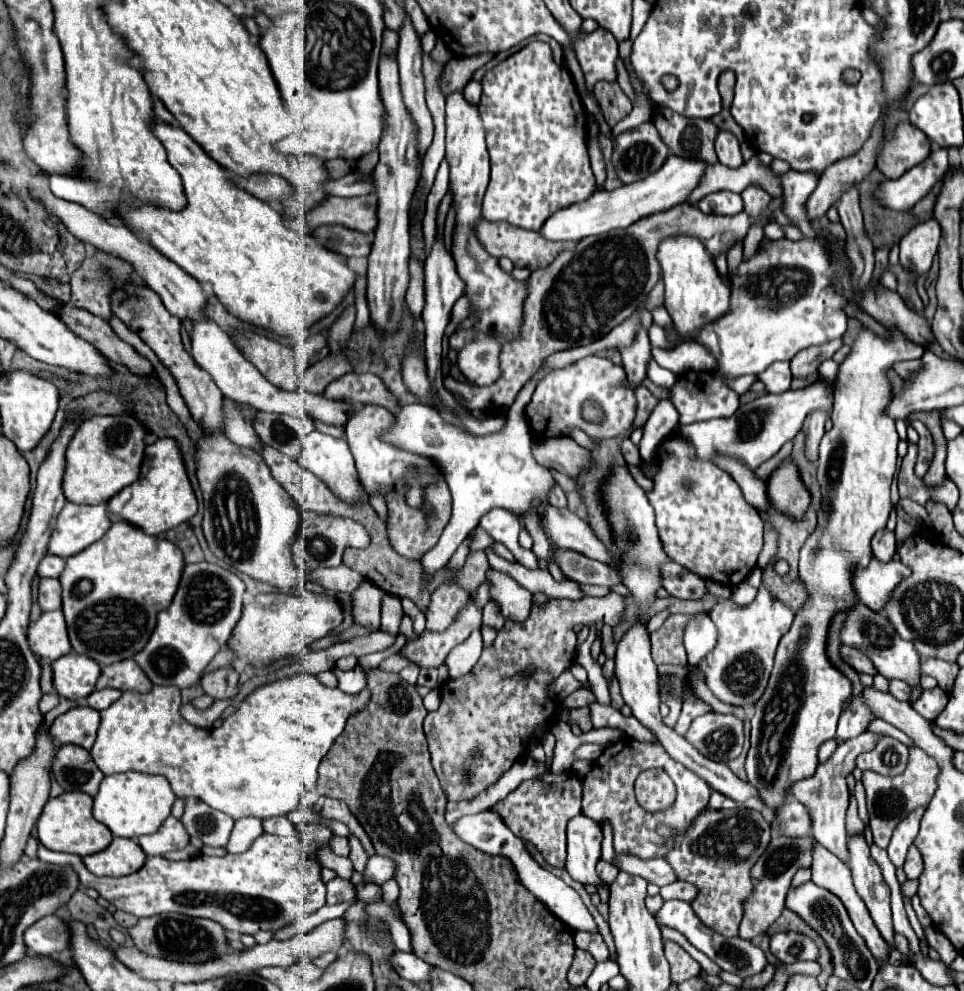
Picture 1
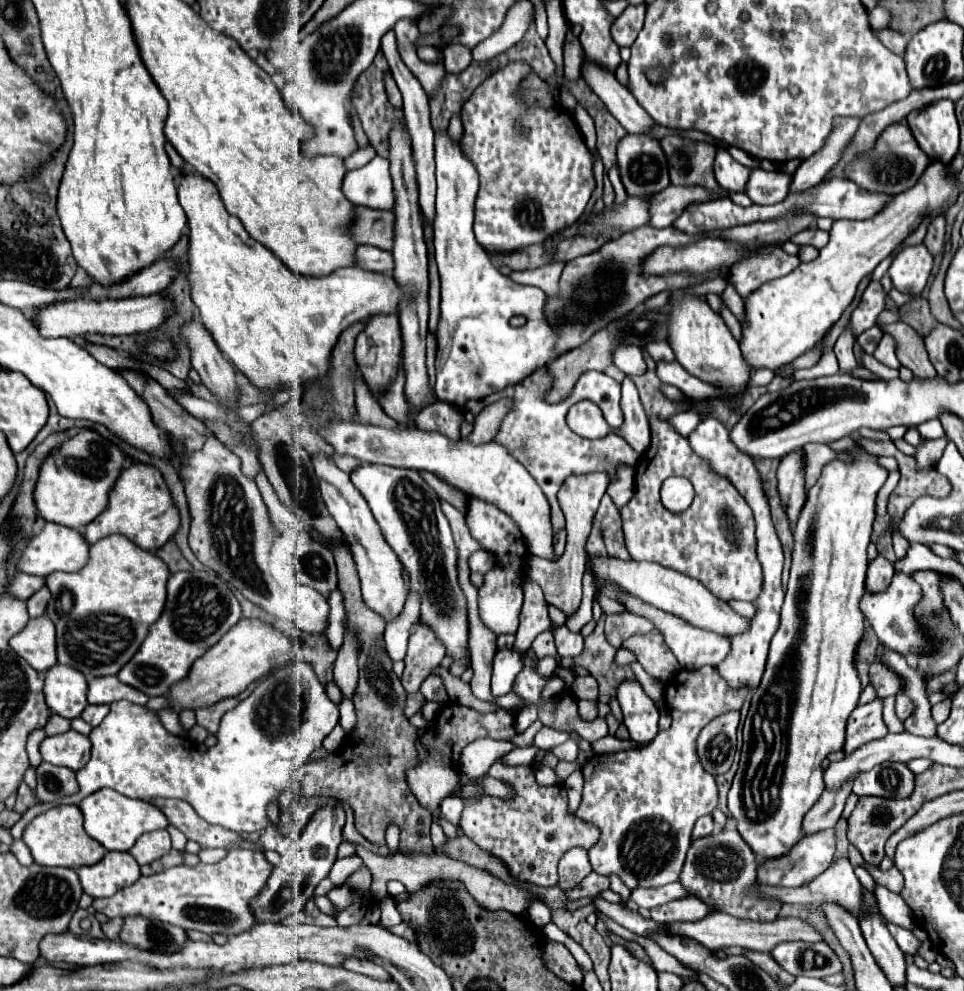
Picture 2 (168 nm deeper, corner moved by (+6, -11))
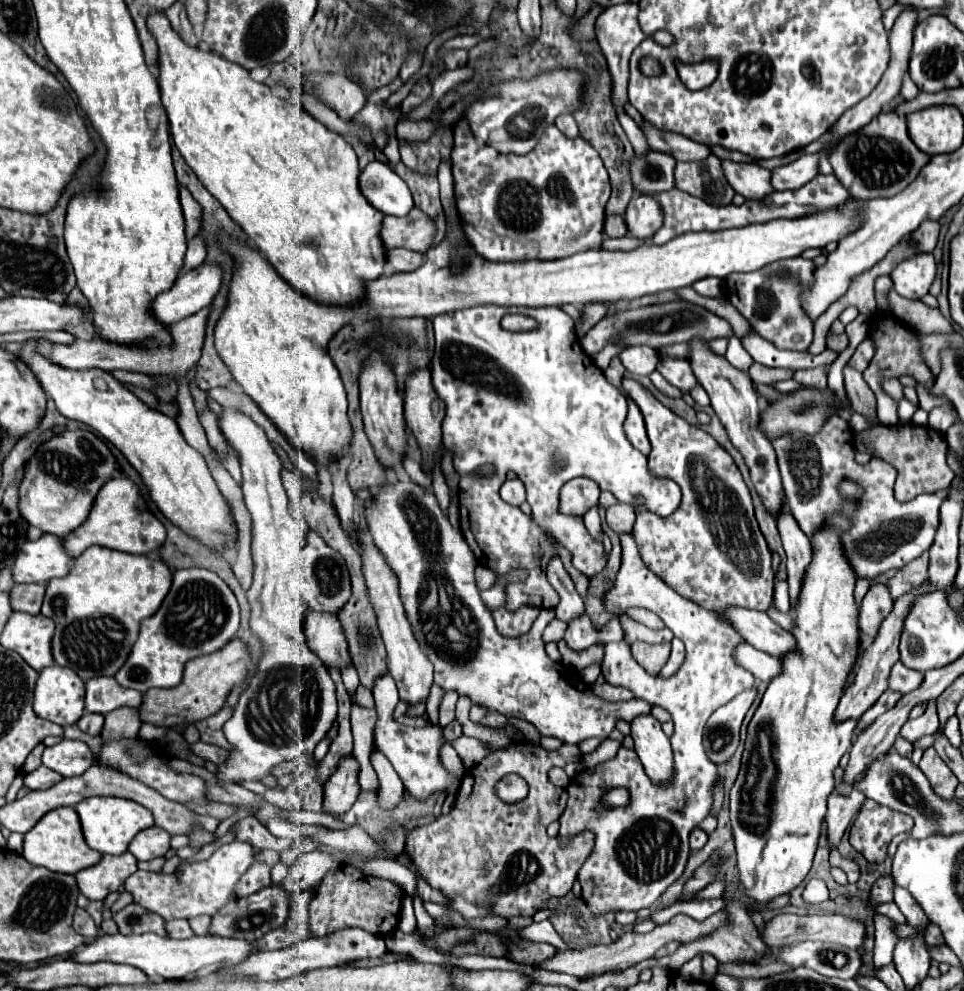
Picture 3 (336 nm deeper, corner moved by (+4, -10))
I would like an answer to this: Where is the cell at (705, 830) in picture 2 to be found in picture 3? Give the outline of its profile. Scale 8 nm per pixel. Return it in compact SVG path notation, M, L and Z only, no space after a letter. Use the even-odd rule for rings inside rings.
M695 828L695 830L691 832L691 836L689 836L689 846L691 846L691 850L701 850L701 848L705 846L705 842L707 842L707 834L705 834L703 830Z

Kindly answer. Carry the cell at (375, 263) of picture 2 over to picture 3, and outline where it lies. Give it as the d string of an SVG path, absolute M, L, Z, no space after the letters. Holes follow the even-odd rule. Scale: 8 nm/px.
M395 248L387 254L387 258L389 258L389 264L395 272L413 272L425 262L425 254L413 252L407 248Z

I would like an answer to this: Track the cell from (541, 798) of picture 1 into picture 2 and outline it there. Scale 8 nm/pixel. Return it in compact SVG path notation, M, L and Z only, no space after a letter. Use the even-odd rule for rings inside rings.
M499 759L493 763L487 775L509 783L509 787L513 787L513 795L509 799L493 799L479 787L465 787L461 797L469 803L461 815L459 827L479 847L503 859L517 879L545 887L557 885L557 863L563 853L577 845L585 849L593 847L599 837L599 829L567 811L567 791L563 787L539 785L535 781L533 767L505 767ZM475 795L481 795L481 801L471 803Z

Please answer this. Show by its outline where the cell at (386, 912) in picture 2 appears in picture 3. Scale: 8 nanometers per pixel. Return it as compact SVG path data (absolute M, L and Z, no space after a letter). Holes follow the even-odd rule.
M405 900L405 910L403 910L403 916L401 916L399 930L401 930L401 932L405 932L405 934L409 934L411 930L415 930L415 926L417 926L417 920L415 920L415 916L413 916L411 902L409 902L409 900Z

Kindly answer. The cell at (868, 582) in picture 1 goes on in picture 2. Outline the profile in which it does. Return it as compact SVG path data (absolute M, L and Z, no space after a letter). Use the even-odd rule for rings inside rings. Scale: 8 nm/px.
M895 573L887 591L881 591L881 593L867 591L861 597L859 607L861 607L861 613L865 615L865 619L871 623L873 631L877 633L879 641L885 647L889 647L889 649L893 649L893 651L897 651L901 655L909 655L909 653L917 655L917 653L929 653L929 651L933 651L933 645L925 639L925 635L921 633L919 625L917 625L917 621L915 621L915 617L911 613L913 605L919 599L921 599L921 587L909 575Z

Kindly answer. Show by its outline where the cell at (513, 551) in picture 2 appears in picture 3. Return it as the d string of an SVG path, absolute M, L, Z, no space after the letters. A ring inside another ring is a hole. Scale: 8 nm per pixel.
M475 306L475 308L467 308L467 310L457 310L453 314L439 314L435 320L433 320L433 328L435 328L435 354L433 354L433 364L431 364L431 384L437 392L437 396L445 402L445 420L443 420L443 446L447 446L447 450L453 454L453 466L455 466L455 472L461 476L459 480L459 520L461 520L461 532L467 540L467 544L471 546L477 562L481 566L487 566L491 568L497 576L503 576L511 570L517 570L517 568L525 568L529 572L529 578L527 582L515 582L515 584L509 584L505 594L507 594L507 608L509 610L517 610L519 606L523 604L529 604L529 606L537 606L537 608L555 608L559 604L559 594L557 590L547 582L547 564L549 560L553 560L557 556L557 546L563 546L567 548L571 554L573 554L573 566L587 574L587 578L593 578L597 576L605 564L607 564L607 554L605 554L605 548L601 542L597 542L587 530L585 530L585 524L583 524L583 518L571 518L569 514L563 514L559 510L559 490L565 482L569 482L571 478L575 476L591 476L599 486L601 490L609 490L615 494L615 498L623 504L629 504L633 510L637 510L639 506L647 508L647 512L653 512L653 514L659 514L659 516L669 516L677 510L679 502L681 502L681 490L679 486L673 482L673 480L667 480L667 478L657 478L653 474L649 474L649 466L647 466L647 456L643 456L639 450L635 450L631 446L631 442L627 440L625 432L623 432L623 422L625 422L625 416L627 416L627 398L613 386L605 380L603 372L595 366L593 358L589 358L587 354L583 354L583 348L575 336L575 322L571 320L569 314L565 314L561 308L557 306L543 306L543 308L529 308L529 307L504 307L504 306ZM505 314L523 314L523 316L533 316L537 322L539 322L539 328L537 330L531 330L531 332L521 332L521 334L515 334L515 332L507 332L501 328L501 316ZM483 464L493 464L495 466L495 476L491 478L479 478L475 476L475 470ZM513 470L519 480L525 484L525 490L527 490L527 502L531 506L531 515L527 515L521 511L519 507L505 504L499 496L499 488L501 484L505 482L505 474Z

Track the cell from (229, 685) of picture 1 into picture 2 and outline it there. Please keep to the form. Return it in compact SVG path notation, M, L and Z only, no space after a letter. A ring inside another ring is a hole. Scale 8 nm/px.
M225 697L225 699L221 699L221 701L217 701L217 703L209 705L209 707L199 707L199 709L195 711L195 713L197 713L197 723L199 723L201 727L205 727L209 733L215 735L221 717L223 717L227 711L231 711L237 703L239 703L237 697Z

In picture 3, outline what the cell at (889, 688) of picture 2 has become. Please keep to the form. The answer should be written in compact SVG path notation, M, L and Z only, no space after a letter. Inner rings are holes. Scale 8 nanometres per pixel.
M897 662L893 666L891 676L889 676L889 688L895 692L901 692L901 694L917 690L921 686L921 682L923 682L923 674L917 670L905 668L901 662Z

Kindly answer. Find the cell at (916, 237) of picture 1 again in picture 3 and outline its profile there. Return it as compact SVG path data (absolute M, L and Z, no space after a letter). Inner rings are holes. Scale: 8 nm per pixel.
M917 254L913 258L907 258L891 272L897 294L909 300L923 298L929 292L935 276L937 264L933 254Z

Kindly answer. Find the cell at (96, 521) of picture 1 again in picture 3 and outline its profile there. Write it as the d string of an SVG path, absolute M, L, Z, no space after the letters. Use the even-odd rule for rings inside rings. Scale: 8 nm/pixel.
M43 534L35 542L25 542L11 568L17 584L47 584L51 578L69 574L73 558L67 556L63 544L53 534Z

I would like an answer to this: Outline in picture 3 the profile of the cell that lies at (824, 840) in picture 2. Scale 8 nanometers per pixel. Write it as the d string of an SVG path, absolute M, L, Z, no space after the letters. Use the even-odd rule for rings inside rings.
M853 782L853 790L851 790L849 796L843 796L839 792L829 794L829 802L827 802L829 810L827 810L827 816L825 816L829 846L839 844L847 826L851 824L855 814L861 810L863 802L865 802L865 794L859 794L859 790L855 790L855 782Z

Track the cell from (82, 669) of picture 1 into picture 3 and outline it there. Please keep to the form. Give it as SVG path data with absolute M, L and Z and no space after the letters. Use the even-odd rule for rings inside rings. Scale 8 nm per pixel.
M53 664L39 672L33 700L33 710L39 718L59 726L75 724L83 716L83 700L85 684L73 670Z

